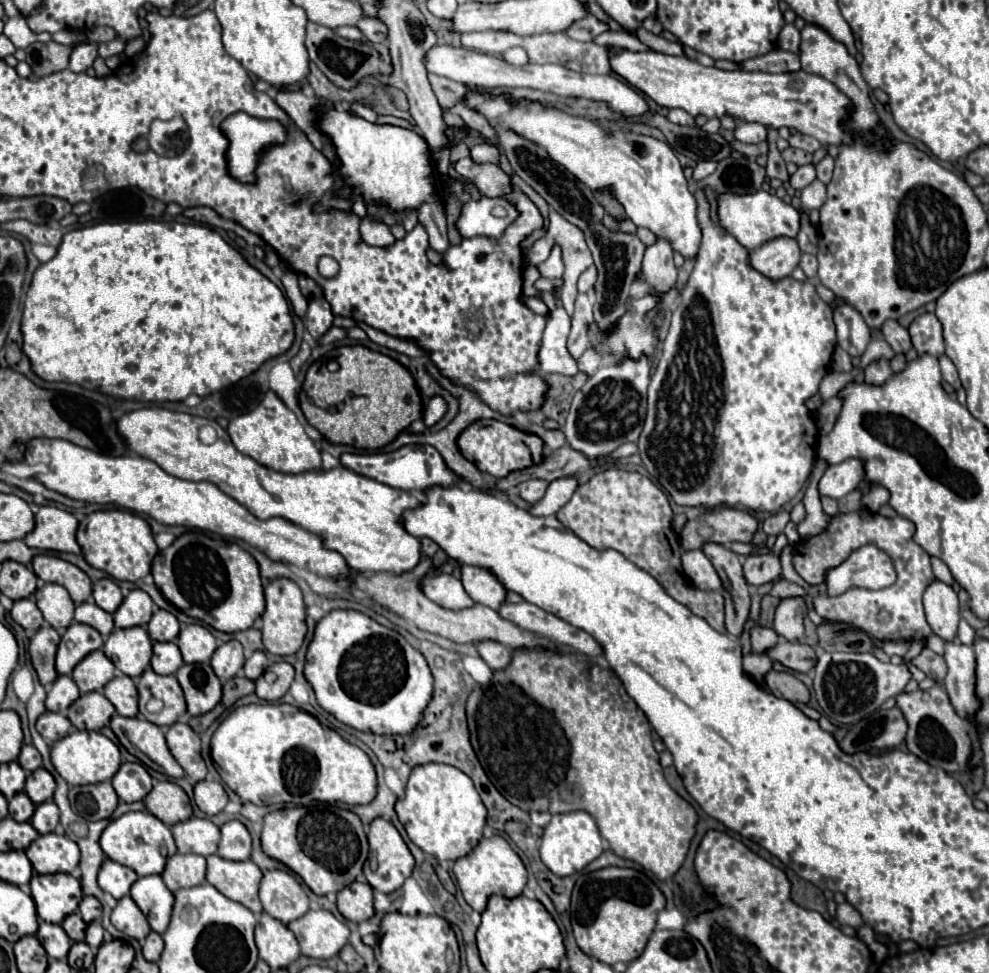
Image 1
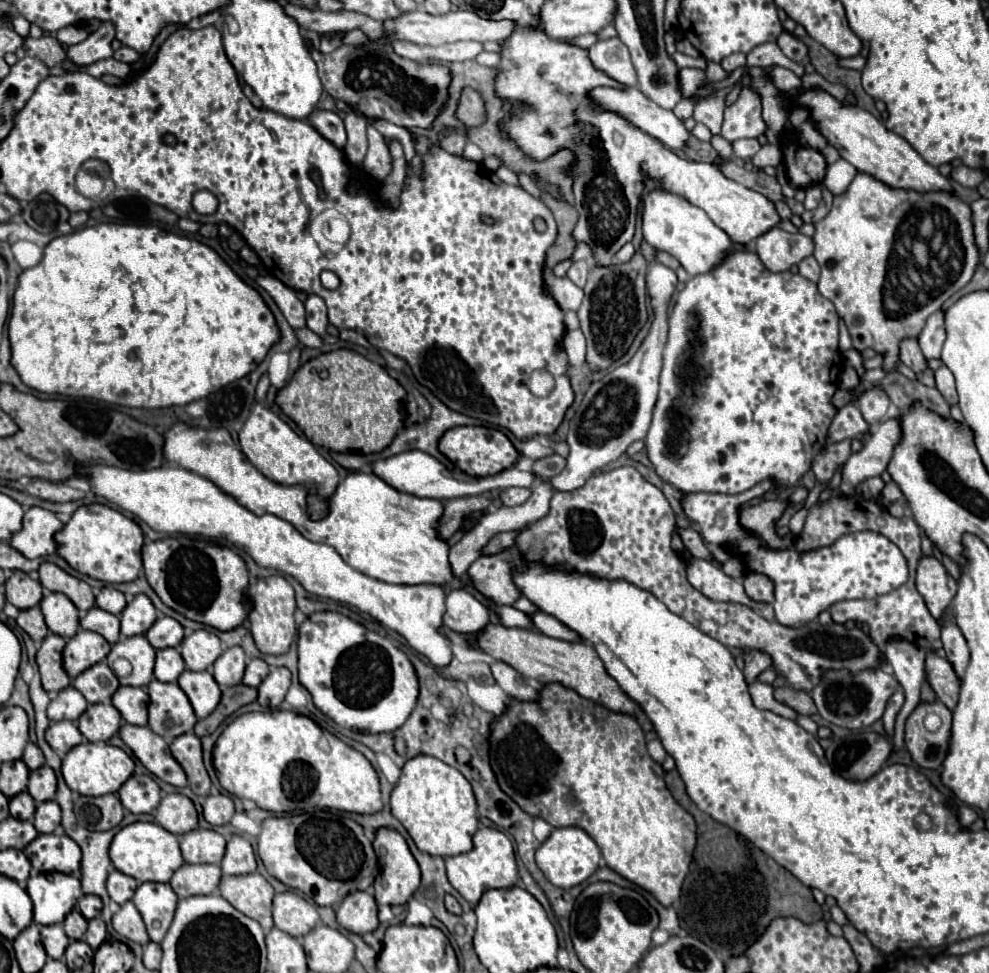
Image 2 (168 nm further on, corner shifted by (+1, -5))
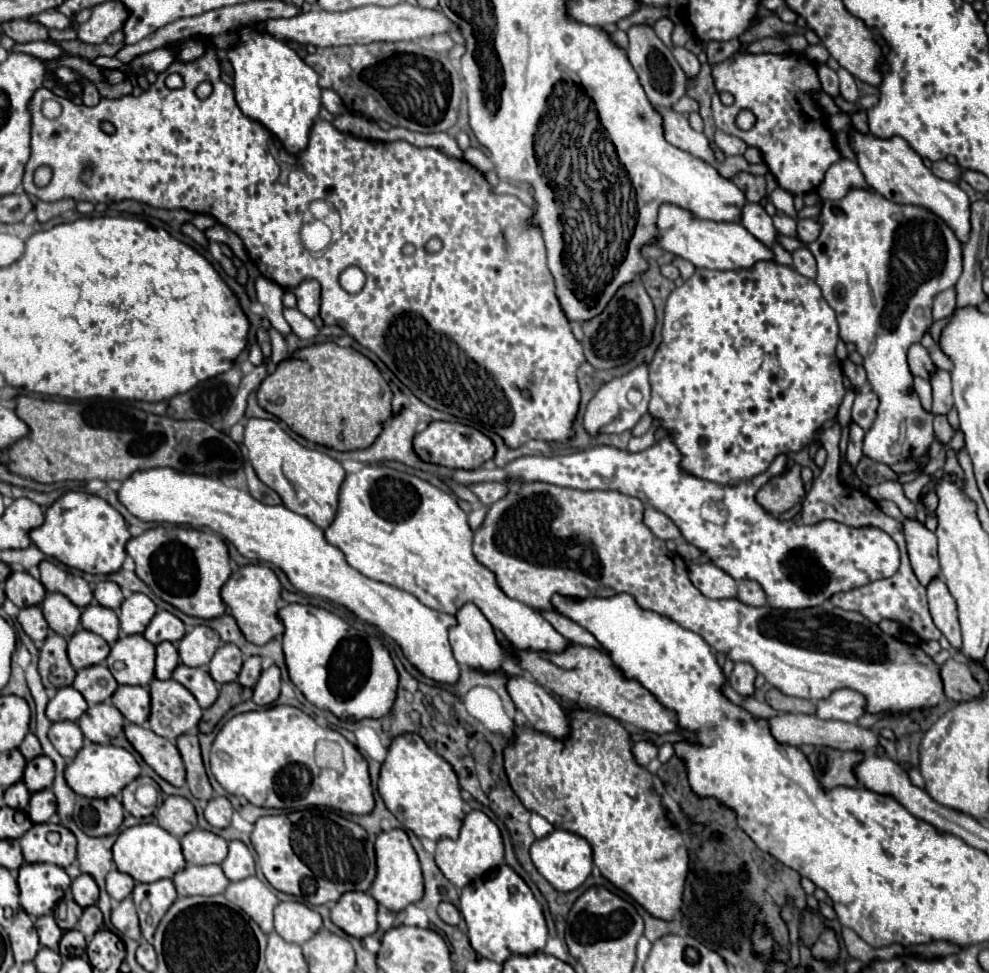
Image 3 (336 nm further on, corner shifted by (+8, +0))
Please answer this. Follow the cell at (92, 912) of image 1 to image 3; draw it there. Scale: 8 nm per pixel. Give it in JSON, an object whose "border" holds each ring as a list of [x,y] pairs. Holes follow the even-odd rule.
{"border":[[[80,874],[72,880],[72,896],[74,900],[82,906],[82,908],[88,908],[92,904],[96,904],[98,900],[98,884],[94,882],[94,878],[90,874]]]}

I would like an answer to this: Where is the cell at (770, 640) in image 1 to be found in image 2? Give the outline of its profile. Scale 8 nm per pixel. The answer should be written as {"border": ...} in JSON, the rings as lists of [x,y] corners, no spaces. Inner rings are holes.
{"border":[[[749,649],[743,655],[745,655],[745,669],[743,669],[743,673],[745,673],[747,683],[753,683],[757,679],[757,675],[761,671],[765,671],[767,667],[771,667],[771,663],[773,663],[771,655],[767,655],[765,651],[759,651],[759,649]]]}

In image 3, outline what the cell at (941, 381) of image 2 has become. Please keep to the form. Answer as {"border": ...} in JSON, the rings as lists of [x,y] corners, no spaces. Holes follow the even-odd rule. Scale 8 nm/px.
{"border":[[[938,370],[930,378],[932,384],[932,412],[934,414],[948,414],[948,410],[954,404],[952,398],[952,382],[950,382],[950,372]]]}

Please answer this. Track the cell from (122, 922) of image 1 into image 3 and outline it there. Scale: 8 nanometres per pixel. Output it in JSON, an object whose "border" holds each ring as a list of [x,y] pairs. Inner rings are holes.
{"border":[[[124,898],[114,910],[112,910],[112,924],[122,932],[126,934],[128,938],[140,942],[142,934],[140,934],[140,926],[138,926],[138,914],[136,914],[136,908],[134,908],[134,902],[132,898]]]}

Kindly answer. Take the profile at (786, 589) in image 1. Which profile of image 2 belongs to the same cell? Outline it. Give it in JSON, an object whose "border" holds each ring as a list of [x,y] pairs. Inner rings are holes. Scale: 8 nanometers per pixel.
{"border":[[[691,559],[687,565],[687,579],[697,591],[701,591],[705,597],[713,601],[741,603],[741,605],[749,605],[753,611],[761,611],[767,607],[767,603],[759,603],[747,597],[739,581],[731,579],[729,575],[723,573],[723,569],[719,569],[709,561]]]}

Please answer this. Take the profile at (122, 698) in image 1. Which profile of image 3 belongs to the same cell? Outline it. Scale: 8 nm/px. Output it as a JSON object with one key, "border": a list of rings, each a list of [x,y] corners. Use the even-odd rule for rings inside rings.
{"border":[[[120,686],[112,696],[112,704],[134,724],[144,724],[150,716],[150,694],[142,686]]]}

